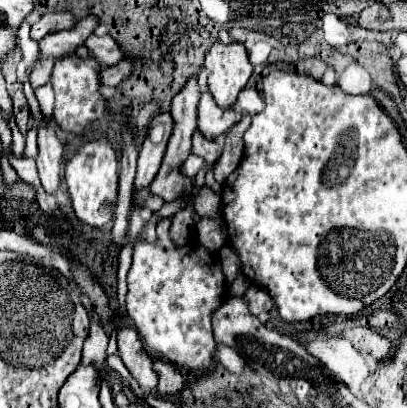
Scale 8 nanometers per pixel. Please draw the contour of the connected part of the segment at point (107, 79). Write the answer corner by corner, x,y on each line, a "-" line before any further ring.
129,59
119,61
115,67
101,67
99,69
99,79
101,79
101,85
105,85
105,87
115,87
121,81
125,81
129,75
131,75
131,61

